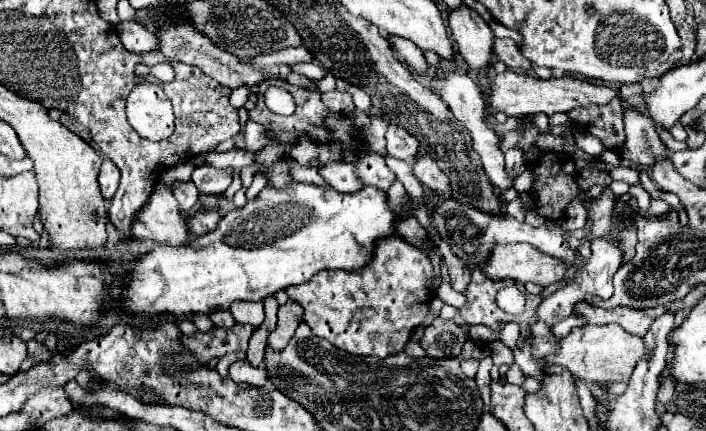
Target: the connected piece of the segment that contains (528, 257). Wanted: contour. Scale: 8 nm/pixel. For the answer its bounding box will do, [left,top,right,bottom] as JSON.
[477,243,571,287]

